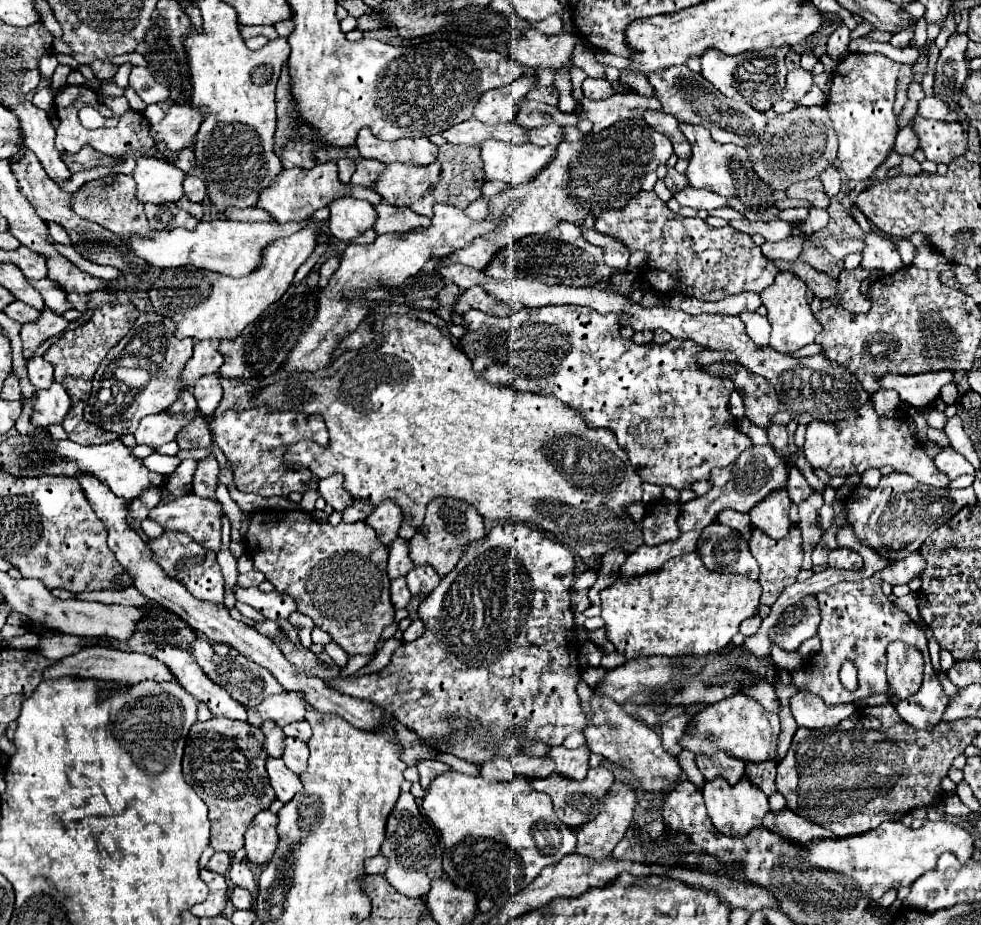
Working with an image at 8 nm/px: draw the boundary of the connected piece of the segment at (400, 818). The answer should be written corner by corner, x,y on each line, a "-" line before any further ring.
401,793
397,805
393,807
387,821
387,837
381,847
381,853
389,859
389,869
385,873
387,881
407,897
425,897
431,889
431,881
443,877
441,869
441,845
437,831
421,815
411,793

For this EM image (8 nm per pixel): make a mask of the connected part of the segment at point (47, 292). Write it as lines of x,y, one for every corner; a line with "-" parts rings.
41,279
41,281
29,281
41,295
43,301
49,309
53,309
55,313
65,313
69,309
73,309
73,305
67,301
67,291
61,289
61,285
55,285
55,281
49,279

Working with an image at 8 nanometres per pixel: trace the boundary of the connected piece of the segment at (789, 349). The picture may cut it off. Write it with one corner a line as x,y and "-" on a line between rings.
785,271
779,273
775,277
775,283
769,285
763,293
761,293
761,301
767,307
767,319
771,323
771,337
769,337
769,347
773,347
775,351
783,353
783,355
791,355
797,349
801,349
803,345
811,343
817,333
821,331
819,321
813,317
811,307
807,305
805,299
807,293
807,285
793,273

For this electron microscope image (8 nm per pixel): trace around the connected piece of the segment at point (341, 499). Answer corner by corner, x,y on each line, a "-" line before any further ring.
341,475
321,479
317,491
335,511
343,511
353,503
353,497
349,497
349,493
345,493
345,489
343,489
343,477

